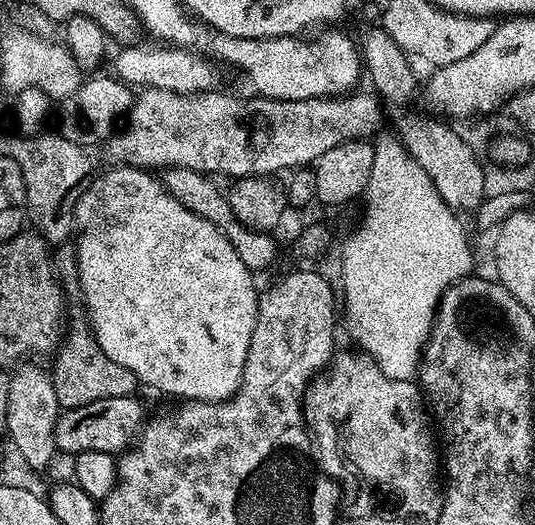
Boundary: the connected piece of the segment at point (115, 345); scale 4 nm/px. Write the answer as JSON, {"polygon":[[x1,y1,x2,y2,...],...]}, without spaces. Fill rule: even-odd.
{"polygon":[[113,166,108,169,101,177,90,179,87,189,79,197,77,207,74,210,73,219,75,221,75,243,77,246,77,283,79,285,79,293,85,299,85,308,87,319,91,325,93,337,97,340,97,345,103,350,103,354,107,354,107,358,111,358,111,362,119,362,119,366,127,366,127,370,131,370,131,374,135,374,135,378,142,385,145,384,149,388,154,388,157,392,166,392,169,396,181,396,182,401,186,400,229,400,241,386,243,378,243,366,247,362,247,350,251,346,251,334,255,330,255,322,257,321,257,302,259,299,259,288,253,285,254,273,243,262,243,258,239,258,239,254,235,254,235,246,231,246,231,242,221,233,211,222,207,222,207,218,203,218,199,214,191,214,191,210,187,210,187,206,179,206,179,202,175,202,175,198,171,198,171,194,161,185,160,179,152,171,143,168,131,168,128,166]]}

